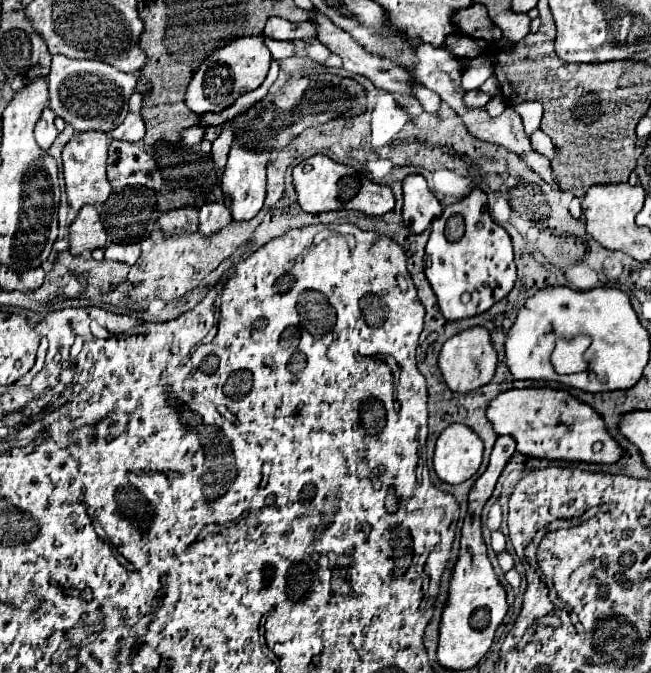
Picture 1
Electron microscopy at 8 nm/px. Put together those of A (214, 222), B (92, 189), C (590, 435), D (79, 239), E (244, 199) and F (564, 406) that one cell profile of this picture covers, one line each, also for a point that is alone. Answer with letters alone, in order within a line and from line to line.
A
B
C F
D
E

